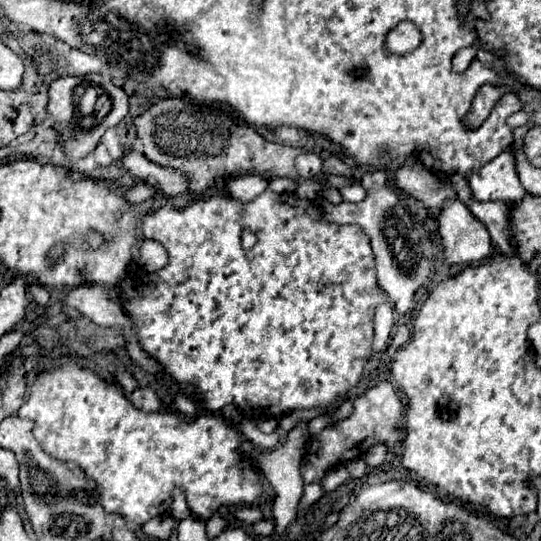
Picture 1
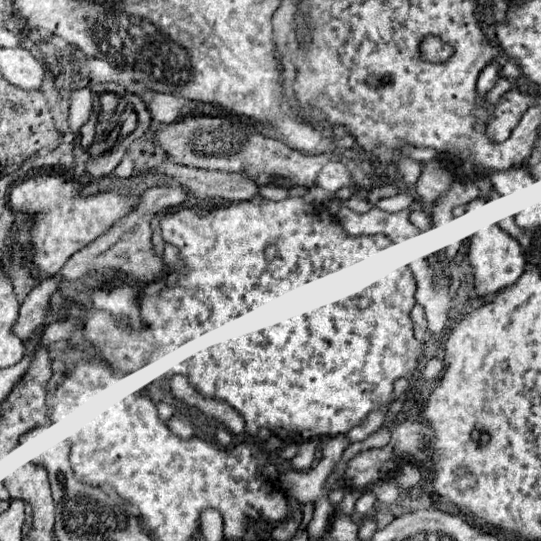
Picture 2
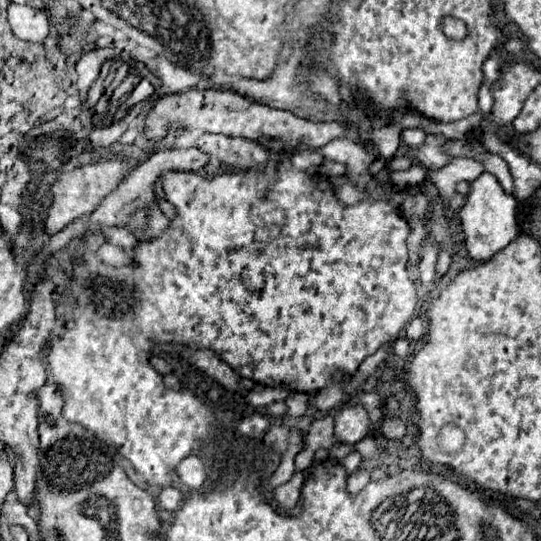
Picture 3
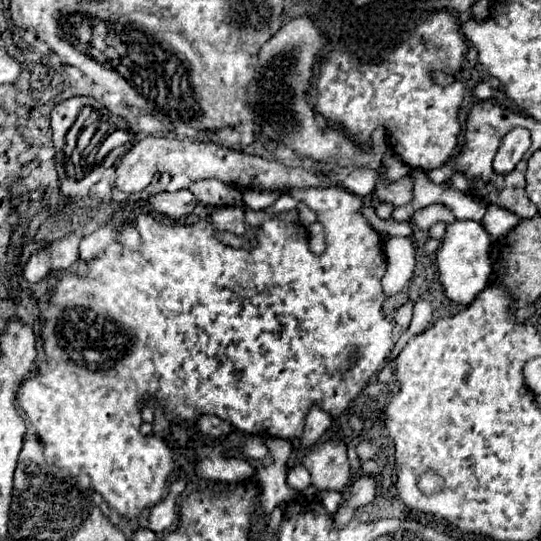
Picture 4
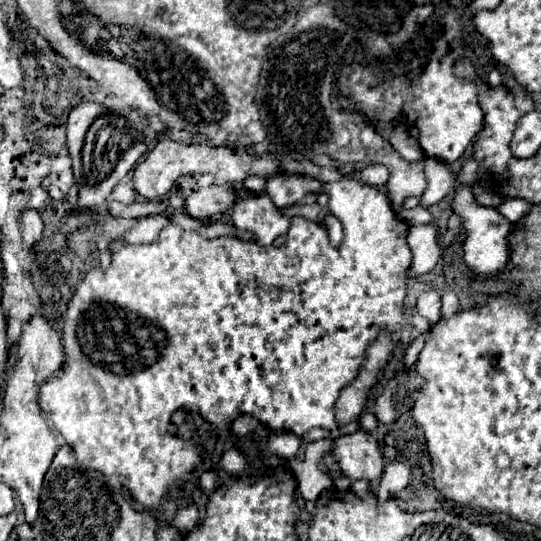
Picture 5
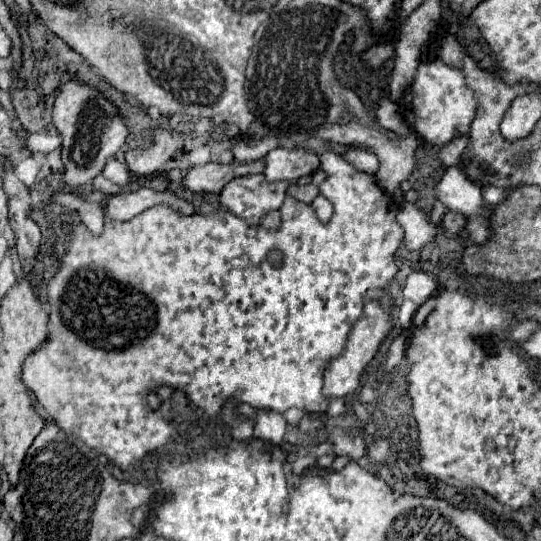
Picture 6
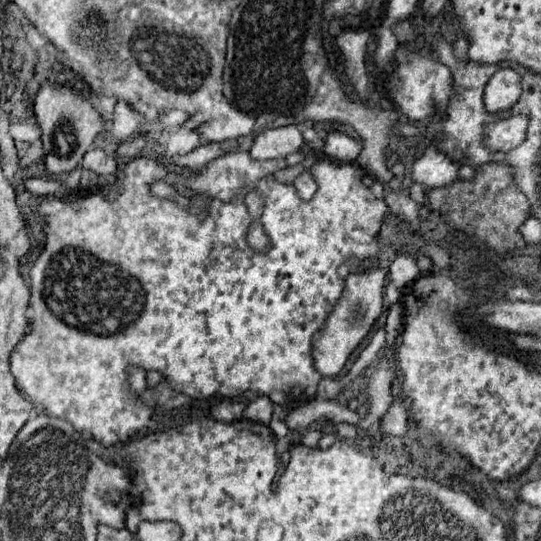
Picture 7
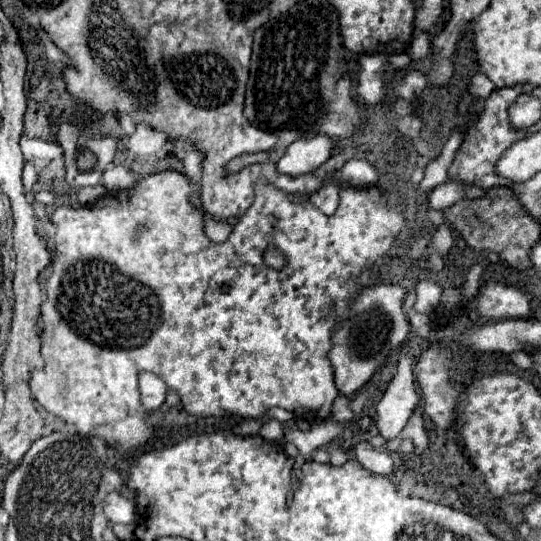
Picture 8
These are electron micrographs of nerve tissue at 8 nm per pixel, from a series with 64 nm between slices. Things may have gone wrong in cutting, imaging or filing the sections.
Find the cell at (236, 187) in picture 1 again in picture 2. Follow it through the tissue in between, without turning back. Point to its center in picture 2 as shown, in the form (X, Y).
(268, 193)

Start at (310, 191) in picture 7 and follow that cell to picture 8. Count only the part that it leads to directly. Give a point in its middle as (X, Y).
(328, 198)

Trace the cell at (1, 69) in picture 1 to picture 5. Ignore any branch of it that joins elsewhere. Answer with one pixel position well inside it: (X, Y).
(4, 64)

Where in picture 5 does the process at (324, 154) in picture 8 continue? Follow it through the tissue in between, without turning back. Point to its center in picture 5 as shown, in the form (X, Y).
(286, 190)

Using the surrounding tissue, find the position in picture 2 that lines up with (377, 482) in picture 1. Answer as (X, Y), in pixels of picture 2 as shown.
(411, 506)

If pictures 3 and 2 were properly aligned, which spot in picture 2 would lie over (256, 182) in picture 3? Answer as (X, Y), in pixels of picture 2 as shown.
(250, 214)

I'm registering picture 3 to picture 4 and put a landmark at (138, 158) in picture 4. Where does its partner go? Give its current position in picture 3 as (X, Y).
(162, 112)

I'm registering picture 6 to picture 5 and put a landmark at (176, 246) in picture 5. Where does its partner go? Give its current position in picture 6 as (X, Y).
(165, 223)

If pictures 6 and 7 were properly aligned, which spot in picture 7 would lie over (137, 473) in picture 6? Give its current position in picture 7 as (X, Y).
(125, 458)

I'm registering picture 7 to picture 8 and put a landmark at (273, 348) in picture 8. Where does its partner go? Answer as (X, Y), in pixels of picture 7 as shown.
(258, 330)

